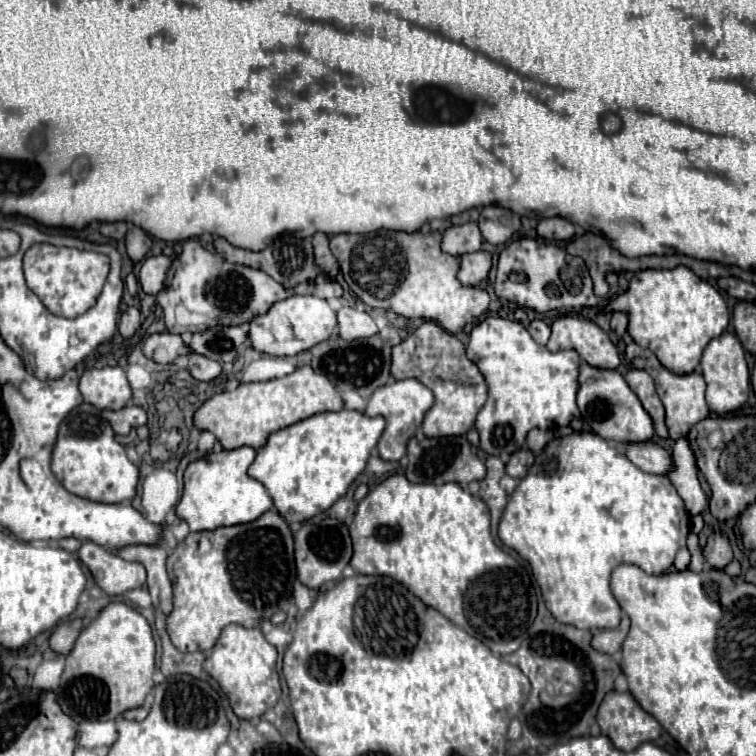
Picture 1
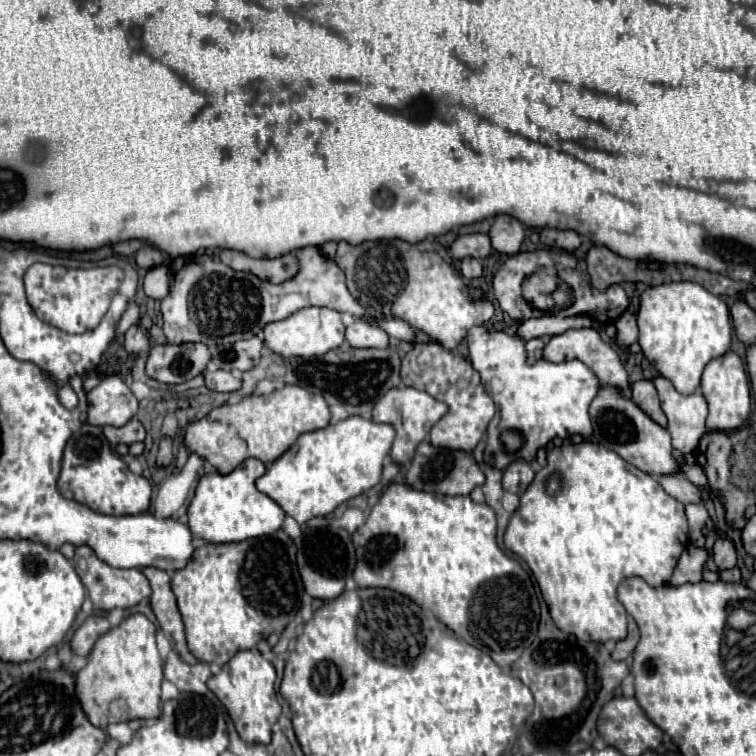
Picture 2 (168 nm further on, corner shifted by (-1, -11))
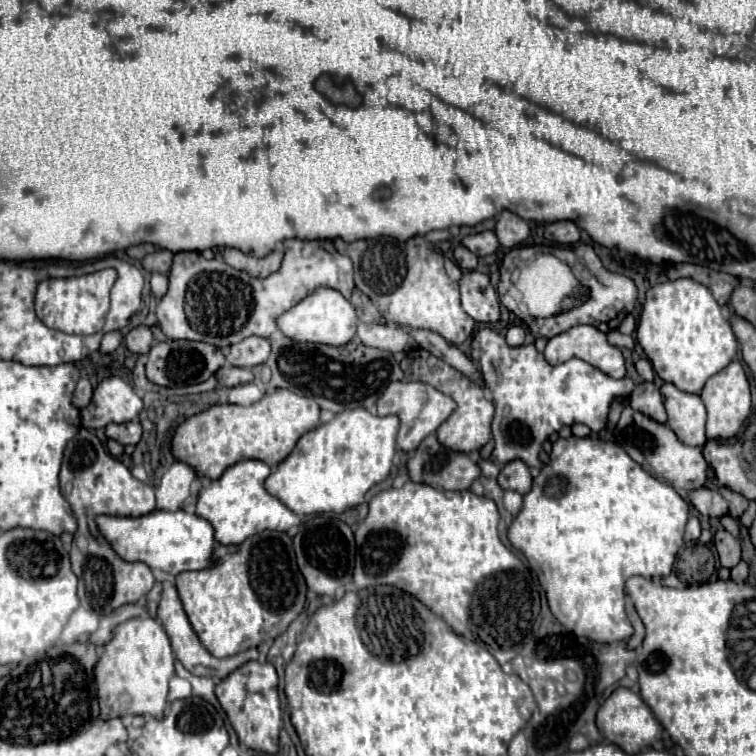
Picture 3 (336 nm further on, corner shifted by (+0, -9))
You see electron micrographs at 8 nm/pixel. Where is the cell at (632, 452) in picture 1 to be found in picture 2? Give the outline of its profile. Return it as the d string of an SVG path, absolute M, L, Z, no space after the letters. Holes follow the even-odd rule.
M663 475L663 477L659 477L659 483L671 497L681 501L683 505L703 503L701 489L695 487L693 483L689 483L685 475Z

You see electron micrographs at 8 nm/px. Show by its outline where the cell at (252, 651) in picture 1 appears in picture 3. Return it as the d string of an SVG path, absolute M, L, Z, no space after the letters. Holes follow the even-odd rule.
M246 661L238 669L234 669L228 677L224 677L216 685L216 697L226 711L238 739L242 745L276 753L278 751L278 733L282 729L282 711L278 701L278 675L270 663Z

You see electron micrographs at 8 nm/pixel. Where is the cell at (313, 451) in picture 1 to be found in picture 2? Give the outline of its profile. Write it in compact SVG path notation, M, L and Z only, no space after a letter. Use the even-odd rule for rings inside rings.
M359 415L347 417L339 423L327 425L311 433L303 433L295 441L295 445L289 451L285 451L277 461L273 461L267 473L257 479L257 489L269 495L275 503L279 503L279 507L297 523L305 523L311 517L319 515L329 515L341 503L365 493L367 489L371 489L381 481L383 461L391 451L393 439L395 439L395 429L389 423L375 423L373 419L363 419Z

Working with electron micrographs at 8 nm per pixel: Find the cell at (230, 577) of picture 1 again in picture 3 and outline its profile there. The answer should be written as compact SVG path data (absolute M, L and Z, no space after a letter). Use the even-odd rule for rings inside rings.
M262 531L260 535L252 535L248 537L244 543L240 545L216 545L214 547L214 559L210 563L210 567L206 569L200 569L200 571L184 571L180 575L176 575L176 589L178 589L178 595L180 595L180 601L184 605L184 611L188 615L188 621L194 629L194 633L198 635L200 643L214 655L214 657L234 657L238 653L244 653L248 651L250 647L258 647L260 641L268 641L268 639L274 639L278 637L280 633L286 631L286 627L298 617L298 613L304 609L306 605L306 583L304 583L304 577L296 565L296 557L294 557L294 549L292 549L292 539L282 533L282 531Z

